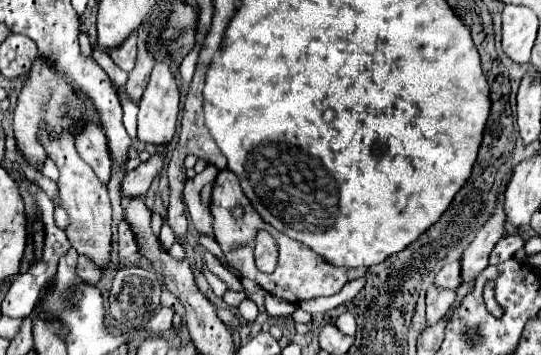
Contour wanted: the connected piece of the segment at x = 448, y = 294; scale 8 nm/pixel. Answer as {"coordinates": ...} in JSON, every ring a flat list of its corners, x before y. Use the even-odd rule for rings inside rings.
{"coordinates":[[431,285,427,289,427,323,429,325,437,323,447,313,447,309,455,301,455,297,457,297,457,293,453,289,439,289,439,287]]}

